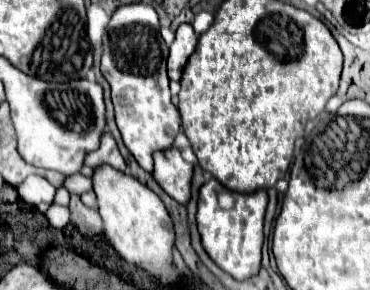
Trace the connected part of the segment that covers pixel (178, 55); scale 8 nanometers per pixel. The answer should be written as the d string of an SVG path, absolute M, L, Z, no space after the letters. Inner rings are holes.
M180 24L176 30L176 38L170 46L170 56L168 56L168 78L170 80L180 80L182 70L190 58L190 54L196 50L198 36L192 30L190 24Z

